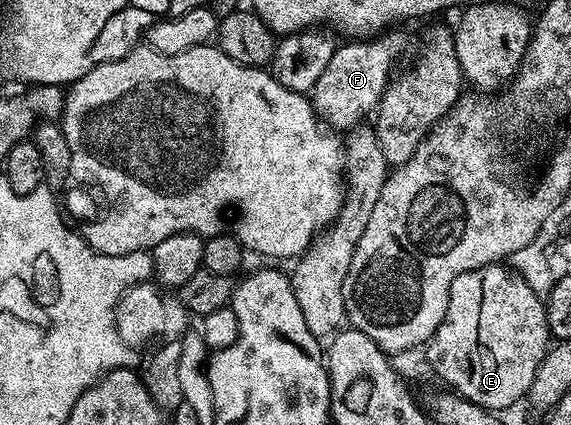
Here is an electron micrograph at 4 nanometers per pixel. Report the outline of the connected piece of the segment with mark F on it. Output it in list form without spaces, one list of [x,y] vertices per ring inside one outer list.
[[[383,33],[378,37],[359,37],[336,46],[325,73],[317,80],[317,85],[309,92],[315,113],[328,128],[352,128],[360,122],[362,115],[370,116],[379,106],[389,80],[392,78],[391,66],[399,55],[399,43],[390,39],[390,34]]]

